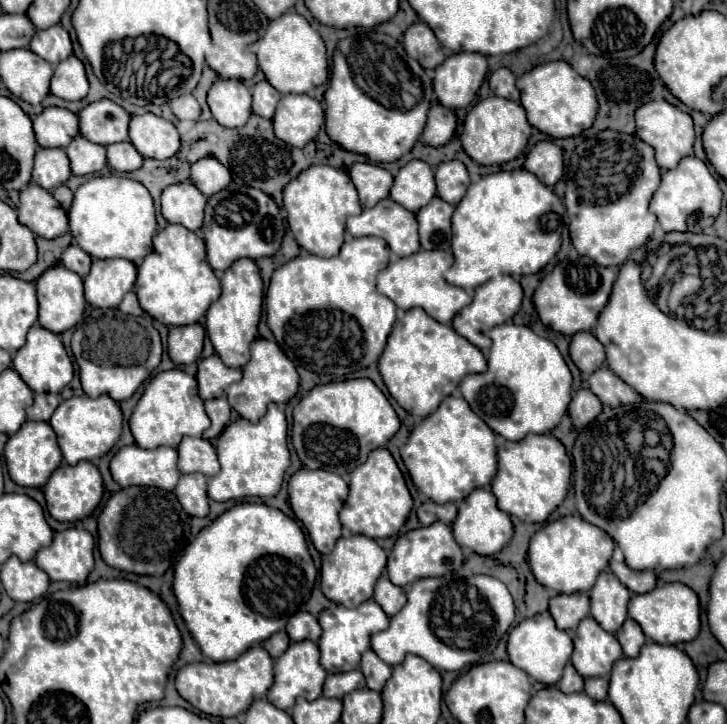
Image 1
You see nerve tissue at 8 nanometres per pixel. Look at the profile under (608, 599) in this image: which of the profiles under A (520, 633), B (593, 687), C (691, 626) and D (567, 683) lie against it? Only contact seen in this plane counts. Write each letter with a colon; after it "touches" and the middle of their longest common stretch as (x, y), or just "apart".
A: apart
B: apart
C: touches (628, 604)
D: apart

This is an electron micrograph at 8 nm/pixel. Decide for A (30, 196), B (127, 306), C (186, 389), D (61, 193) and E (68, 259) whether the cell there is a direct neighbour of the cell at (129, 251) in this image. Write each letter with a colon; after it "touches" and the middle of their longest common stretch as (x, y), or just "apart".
A: touches (68, 220)
B: apart
C: apart
D: touches (72, 202)
E: touches (83, 249)

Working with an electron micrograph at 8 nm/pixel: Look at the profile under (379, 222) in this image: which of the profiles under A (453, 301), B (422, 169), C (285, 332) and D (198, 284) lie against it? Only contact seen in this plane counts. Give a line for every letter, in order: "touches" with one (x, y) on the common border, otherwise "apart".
A: touches (407, 255)
B: touches (402, 205)
C: touches (378, 237)
D: apart

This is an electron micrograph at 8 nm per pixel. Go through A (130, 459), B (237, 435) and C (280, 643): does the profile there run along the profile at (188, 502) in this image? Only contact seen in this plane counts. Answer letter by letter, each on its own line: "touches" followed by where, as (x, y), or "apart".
A: touches (177, 482)
B: touches (206, 489)
C: apart

